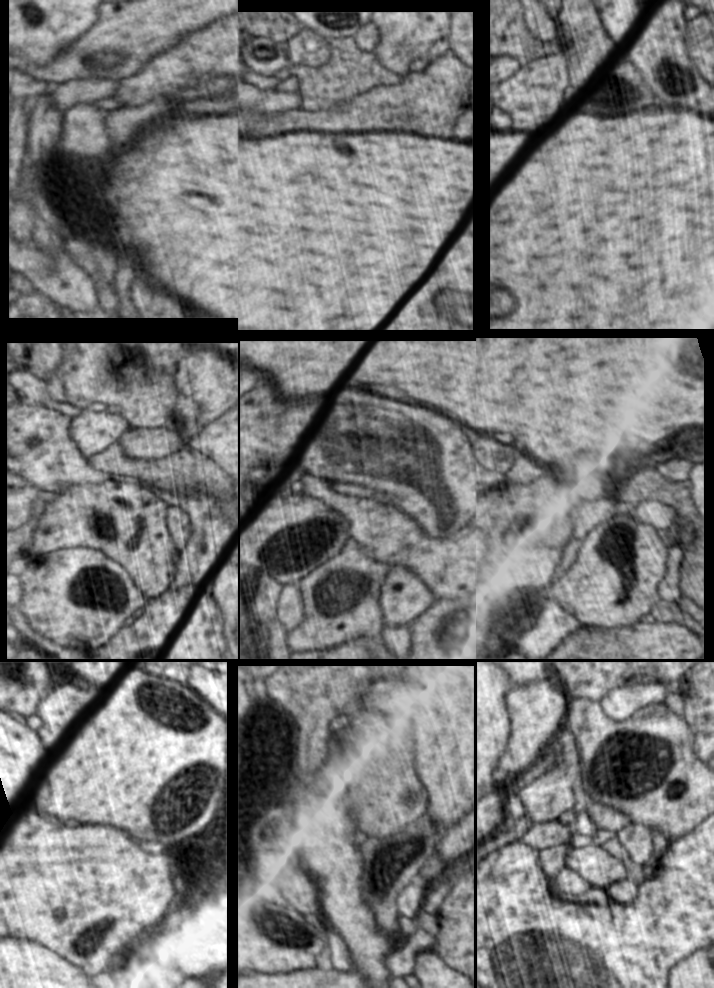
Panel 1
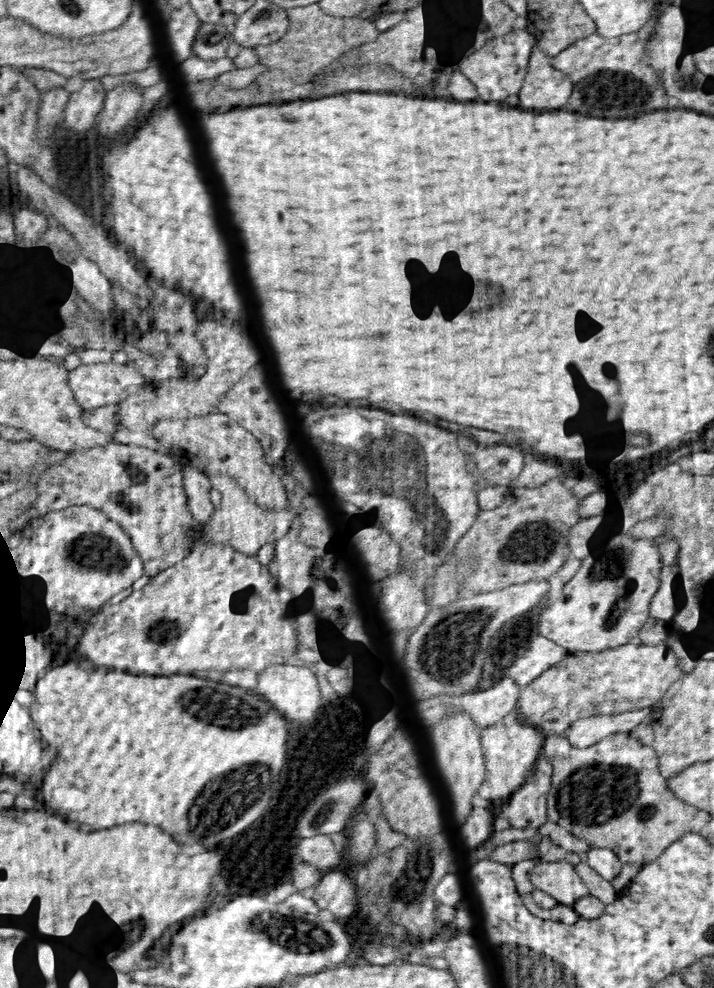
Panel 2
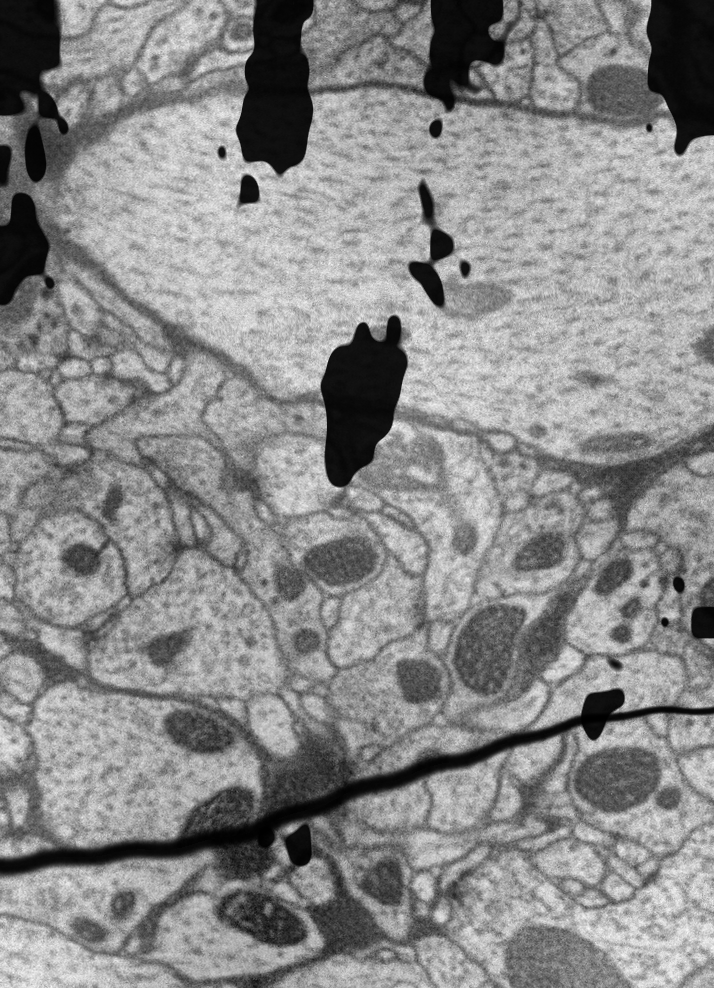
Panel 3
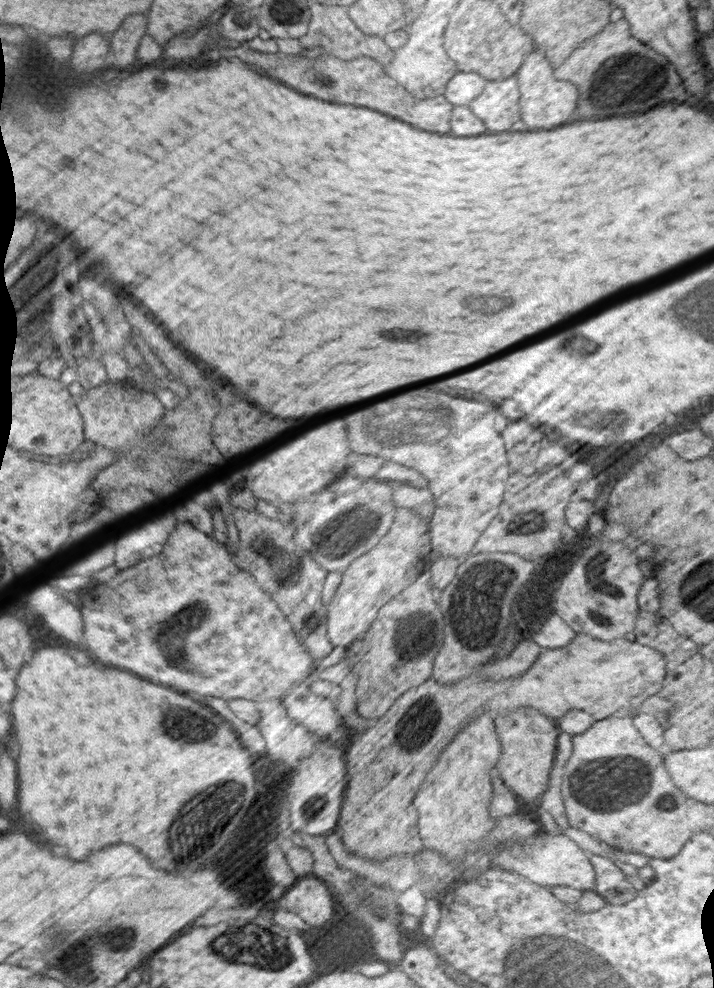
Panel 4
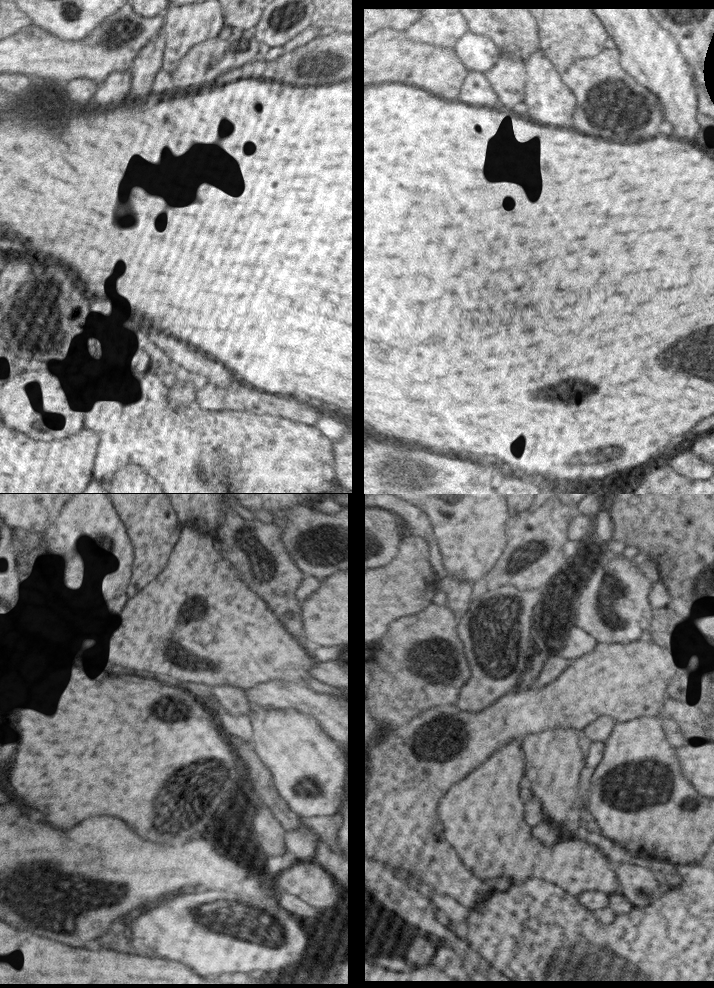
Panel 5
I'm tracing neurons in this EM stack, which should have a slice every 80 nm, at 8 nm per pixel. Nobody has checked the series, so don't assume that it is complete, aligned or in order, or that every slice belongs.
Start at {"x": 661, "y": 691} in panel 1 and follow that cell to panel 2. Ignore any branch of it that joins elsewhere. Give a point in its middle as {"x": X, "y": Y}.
{"x": 588, "y": 731}

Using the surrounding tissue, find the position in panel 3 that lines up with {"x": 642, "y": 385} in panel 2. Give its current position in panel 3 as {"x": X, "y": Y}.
{"x": 654, "y": 385}

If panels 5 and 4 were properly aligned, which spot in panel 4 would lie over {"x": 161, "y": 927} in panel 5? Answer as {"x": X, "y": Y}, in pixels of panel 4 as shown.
{"x": 174, "y": 965}

